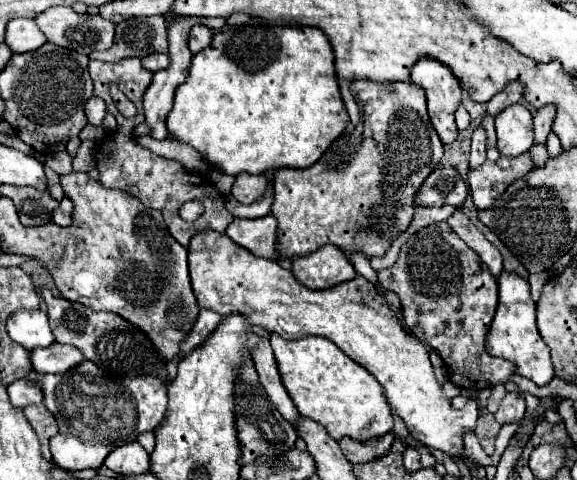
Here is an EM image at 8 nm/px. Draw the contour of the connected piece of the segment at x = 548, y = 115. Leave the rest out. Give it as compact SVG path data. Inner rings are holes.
M546 106L546 108L536 112L536 116L534 116L534 138L536 138L536 144L546 144L546 138L550 134L550 126L552 126L552 118L554 116L556 116L554 106Z

